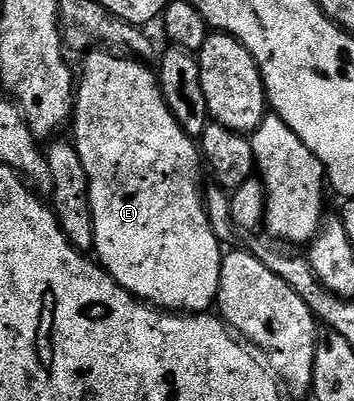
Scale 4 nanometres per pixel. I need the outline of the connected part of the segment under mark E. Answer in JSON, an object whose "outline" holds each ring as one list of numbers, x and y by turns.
{"outline":[[92,49,83,56,84,68,78,71,78,82,74,87,74,124,76,123,76,135,74,142,78,149,78,157,86,165,88,174,88,196,90,197,90,209,94,217,94,248,95,258,101,267,107,271,109,277,118,281,122,289,126,289,141,303,147,303,161,311,173,313,208,313,213,310,216,302,216,294,220,288,220,261,222,258,222,244,214,233,214,229,208,220,206,199,200,195,200,163,202,167,202,152,197,140,187,135,174,121,174,115,164,100,164,94,160,92,160,81,155,70,148,68,147,62,125,57,120,53,113,53,107,49]]}

